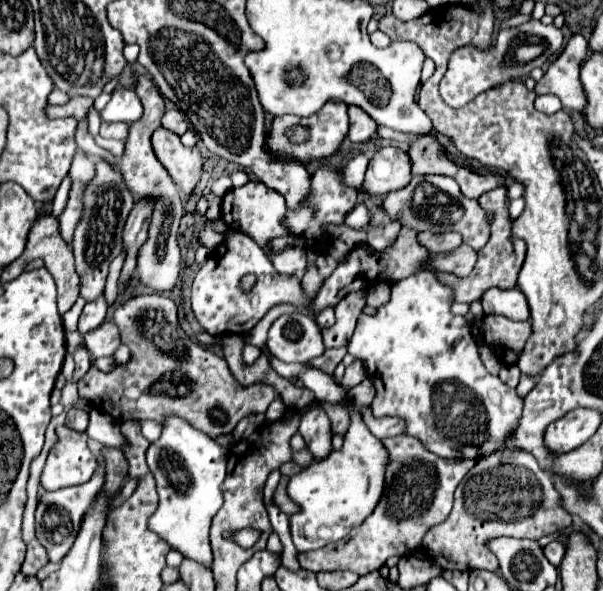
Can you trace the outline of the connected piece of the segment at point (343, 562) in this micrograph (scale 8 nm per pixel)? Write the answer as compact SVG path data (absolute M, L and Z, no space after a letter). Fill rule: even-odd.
M394 436L382 440L388 450L388 464L384 470L386 488L382 492L382 500L378 508L370 514L362 526L352 528L346 540L338 540L338 544L330 544L326 548L314 552L300 552L296 558L300 568L310 572L320 570L350 570L354 574L368 574L384 566L390 556L408 556L416 552L422 544L422 536L436 524L444 522L452 510L454 490L464 474L476 466L478 460L446 460L434 456L426 448L422 448L420 440L414 436Z

